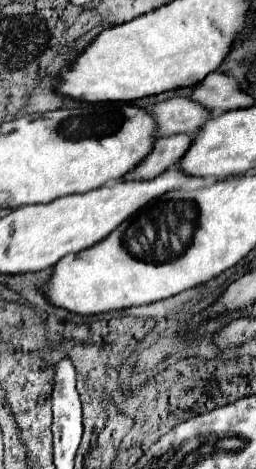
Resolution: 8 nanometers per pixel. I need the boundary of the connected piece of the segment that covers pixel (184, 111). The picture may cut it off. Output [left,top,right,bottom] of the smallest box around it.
[148,97,208,139]

